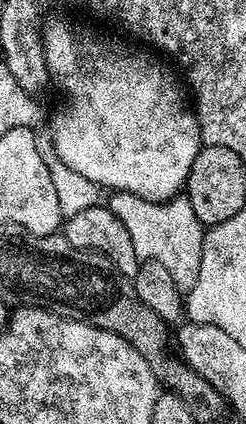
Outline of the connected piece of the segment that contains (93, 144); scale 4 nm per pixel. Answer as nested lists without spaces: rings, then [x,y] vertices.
[[[51,24],[44,27],[41,32],[43,42],[43,57],[47,63],[47,74],[52,85],[59,87],[59,92],[63,95],[63,101],[55,108],[55,113],[51,116],[51,144],[53,155],[69,168],[76,171],[82,178],[87,178],[89,182],[98,185],[100,189],[111,192],[128,192],[137,198],[143,198],[149,202],[163,203],[164,200],[171,200],[184,191],[187,175],[193,166],[193,158],[197,158],[200,147],[203,144],[203,136],[199,132],[199,118],[194,111],[183,101],[184,89],[175,85],[173,77],[167,73],[167,68],[162,64],[154,51],[139,48],[114,48],[111,44],[106,44],[103,40],[94,40],[91,36],[82,36],[79,32],[74,32],[67,24]]]

